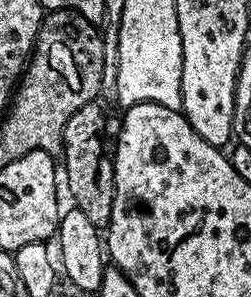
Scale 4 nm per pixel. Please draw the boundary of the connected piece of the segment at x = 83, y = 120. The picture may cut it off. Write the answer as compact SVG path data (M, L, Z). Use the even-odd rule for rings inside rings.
M93 101L79 108L65 124L65 132L62 133L61 166L63 180L64 183L65 180L67 182L74 207L85 212L94 227L105 230L112 218L115 169L112 157L108 153L105 154L105 144L101 136L105 132L105 114L99 105L98 101Z

